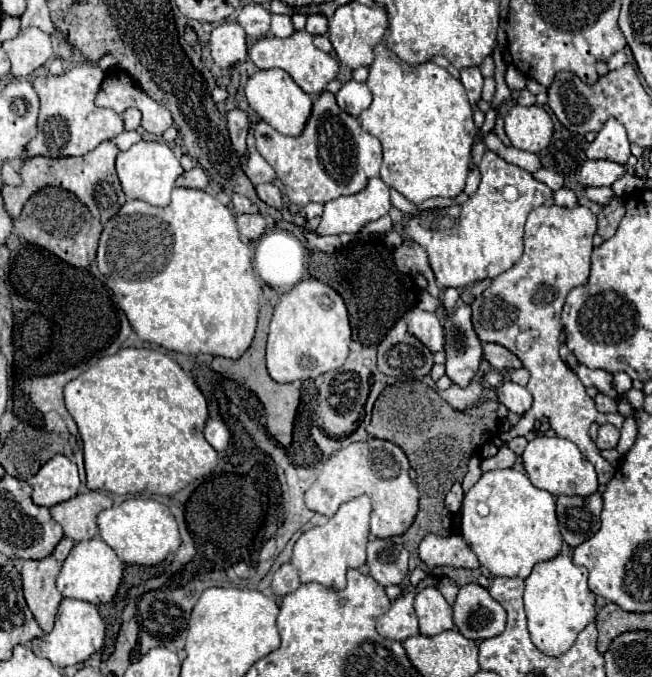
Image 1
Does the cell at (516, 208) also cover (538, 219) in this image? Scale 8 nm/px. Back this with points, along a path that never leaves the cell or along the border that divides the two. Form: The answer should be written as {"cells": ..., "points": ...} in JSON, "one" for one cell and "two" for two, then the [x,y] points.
{"cells":"two","points":[[493,279],[499,276],[499,274],[507,272],[507,270],[510,270],[519,262],[524,252],[523,236],[527,218],[535,208],[543,205]]}

